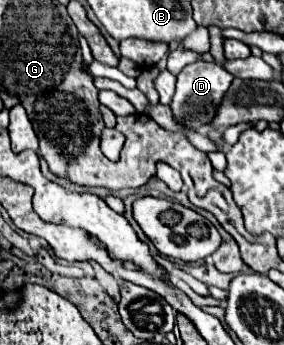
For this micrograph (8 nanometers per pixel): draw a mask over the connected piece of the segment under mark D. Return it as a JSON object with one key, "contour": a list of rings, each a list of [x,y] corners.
{"contour":[[[196,61],[196,63],[186,65],[178,75],[176,93],[170,101],[170,109],[172,109],[174,119],[192,131],[200,131],[204,125],[210,125],[220,103],[222,103],[224,93],[228,91],[228,87],[232,83],[232,79],[234,77],[228,71],[224,71],[218,63]]]}

